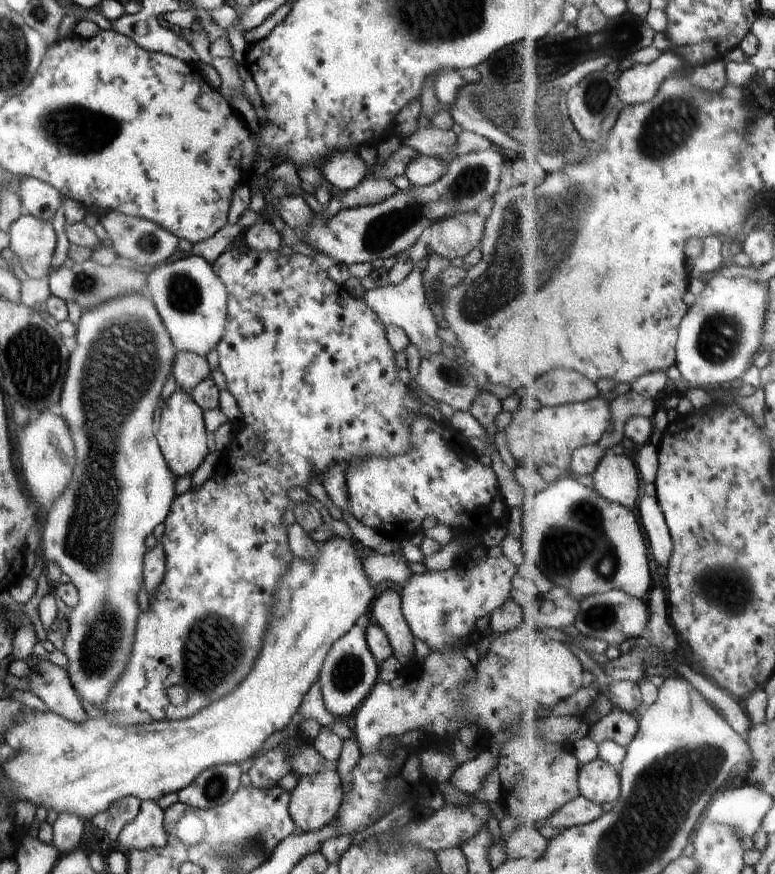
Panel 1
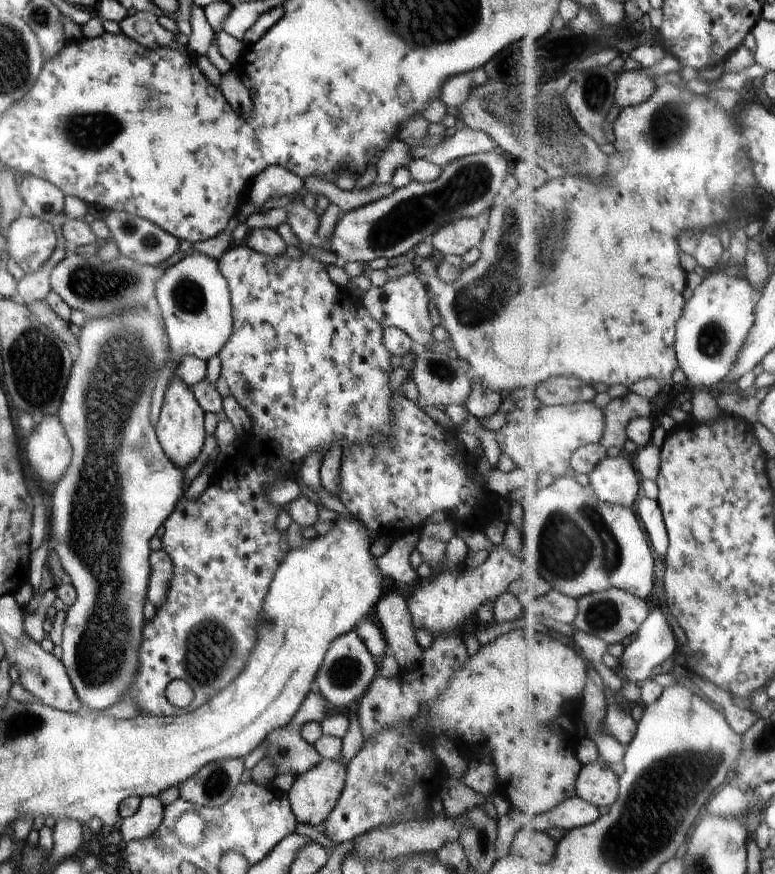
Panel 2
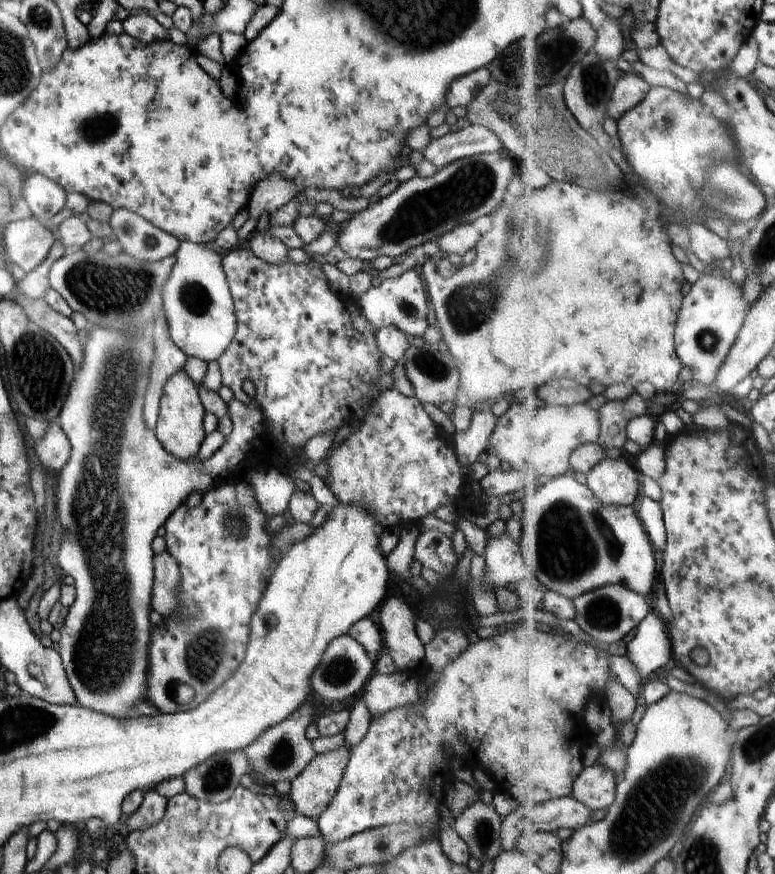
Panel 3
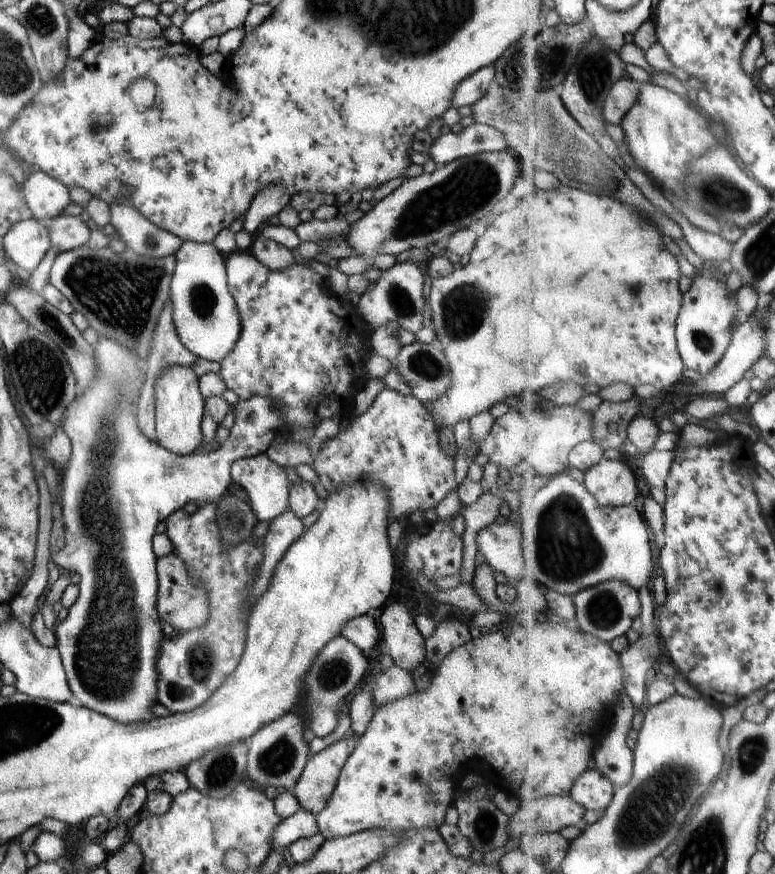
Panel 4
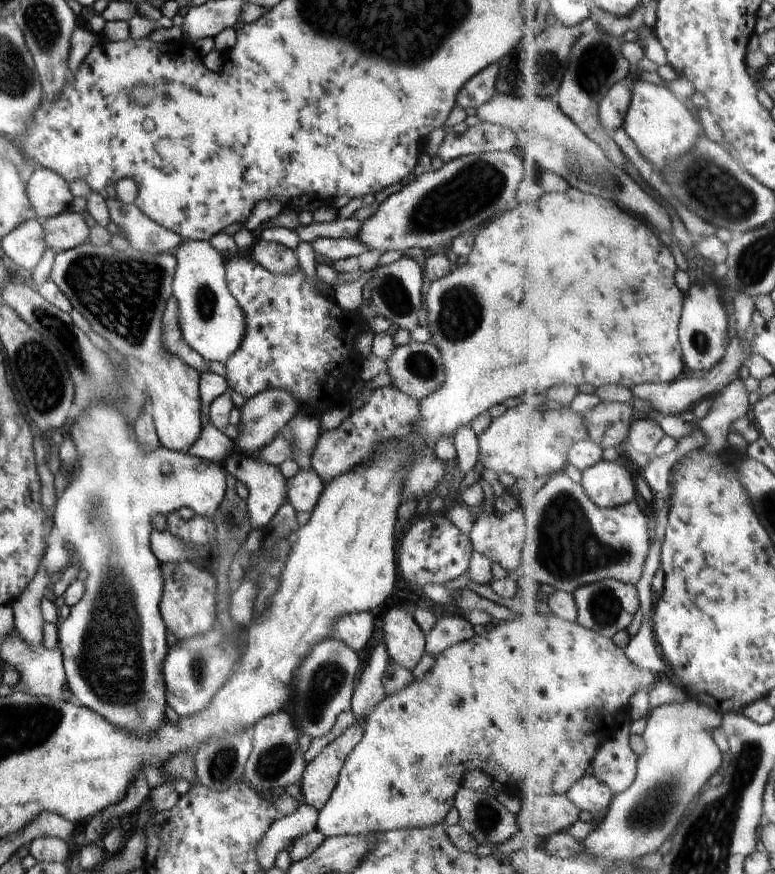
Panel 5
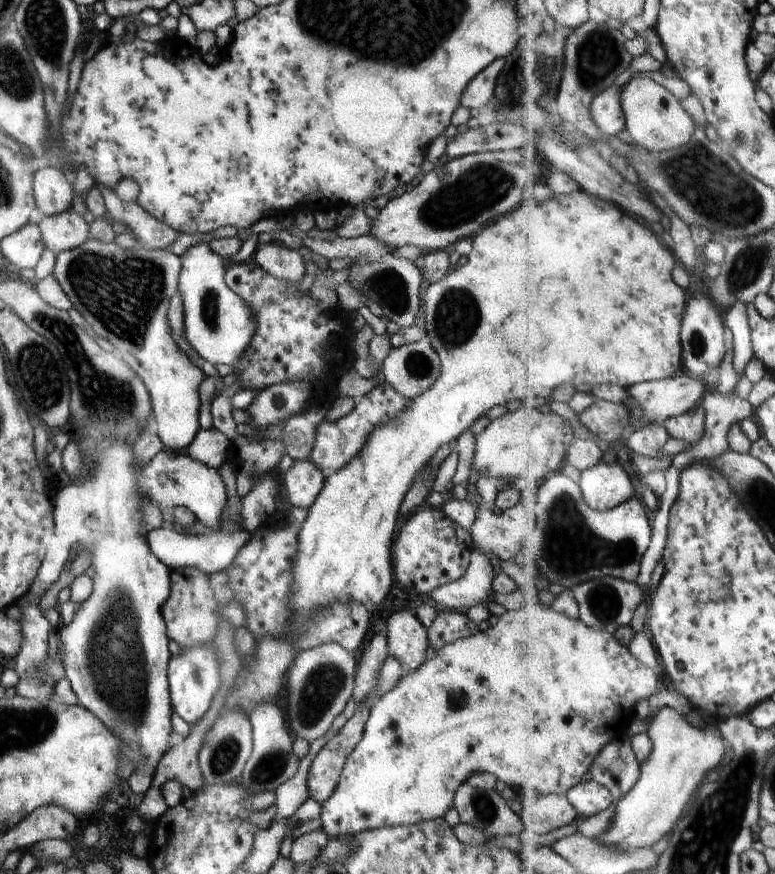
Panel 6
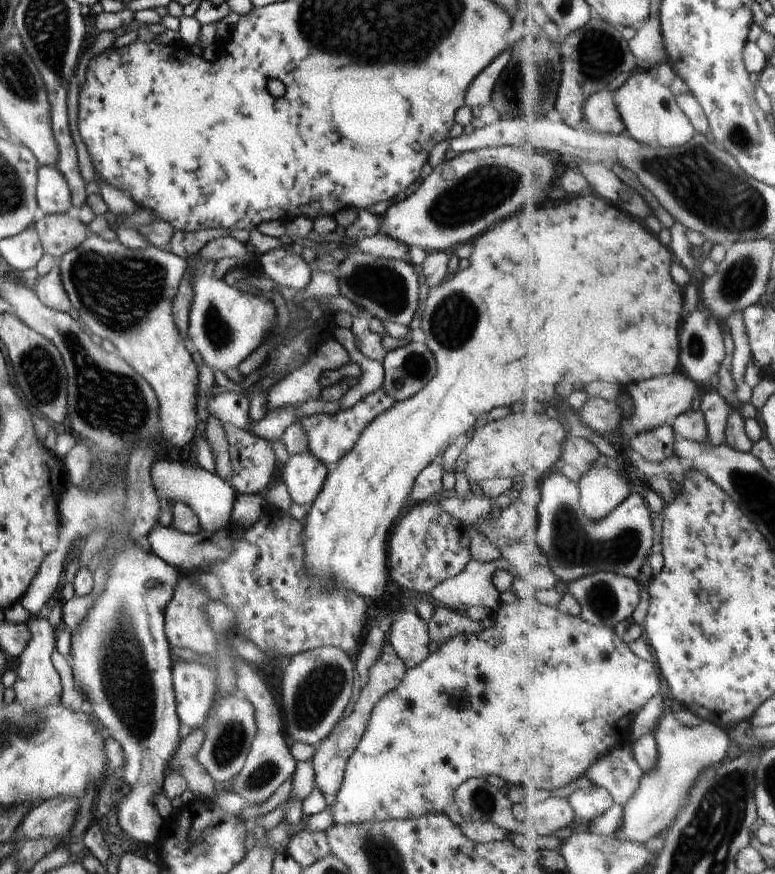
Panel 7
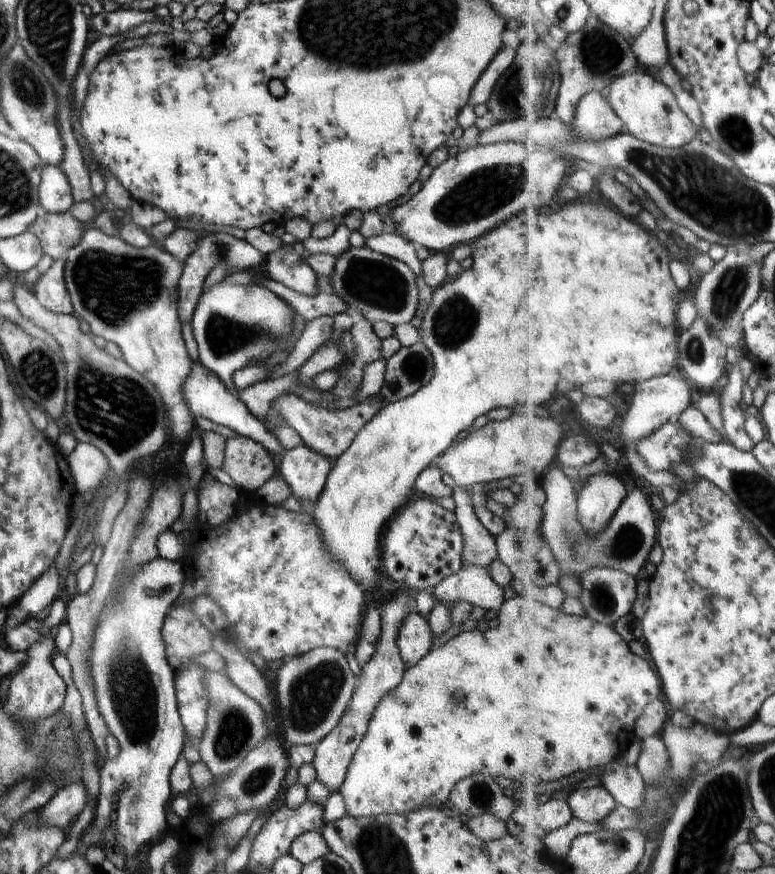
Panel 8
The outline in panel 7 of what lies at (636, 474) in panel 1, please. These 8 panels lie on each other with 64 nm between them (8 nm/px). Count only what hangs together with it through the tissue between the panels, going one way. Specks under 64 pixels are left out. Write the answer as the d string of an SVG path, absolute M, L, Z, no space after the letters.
M608 464L592 468L579 482L581 506L592 520L610 516L633 496L628 478L622 478L619 468Z

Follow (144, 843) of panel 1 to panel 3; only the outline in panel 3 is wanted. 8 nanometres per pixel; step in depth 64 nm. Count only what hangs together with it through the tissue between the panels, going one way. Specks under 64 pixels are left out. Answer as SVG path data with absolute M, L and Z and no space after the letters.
M156 791L146 792L142 804L138 810L130 816L124 817L124 824L128 827L128 834L152 826L160 822L166 812L167 800L162 798Z

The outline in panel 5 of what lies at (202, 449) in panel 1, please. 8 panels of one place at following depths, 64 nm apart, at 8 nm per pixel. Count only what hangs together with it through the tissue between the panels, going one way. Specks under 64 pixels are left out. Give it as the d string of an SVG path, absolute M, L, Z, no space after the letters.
M88 242L57 253L50 278L58 286L58 290L68 297L73 308L88 320L91 329L107 340L115 352L124 356L124 360L128 362L128 366L141 385L146 386L150 402L152 402L151 413L161 446L179 453L188 453L201 433L200 373L194 370L189 362L168 354L162 344L162 316L166 302L172 297L172 282L176 268L177 260L173 253L146 254L132 247L126 248L125 251L118 251L110 243L97 247Z

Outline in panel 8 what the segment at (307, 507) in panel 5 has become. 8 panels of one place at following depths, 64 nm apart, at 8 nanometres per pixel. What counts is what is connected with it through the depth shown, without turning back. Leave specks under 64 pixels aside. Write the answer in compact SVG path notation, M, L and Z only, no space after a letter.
M304 443L287 450L280 462L278 470L294 498L315 503L324 490L333 463Z

